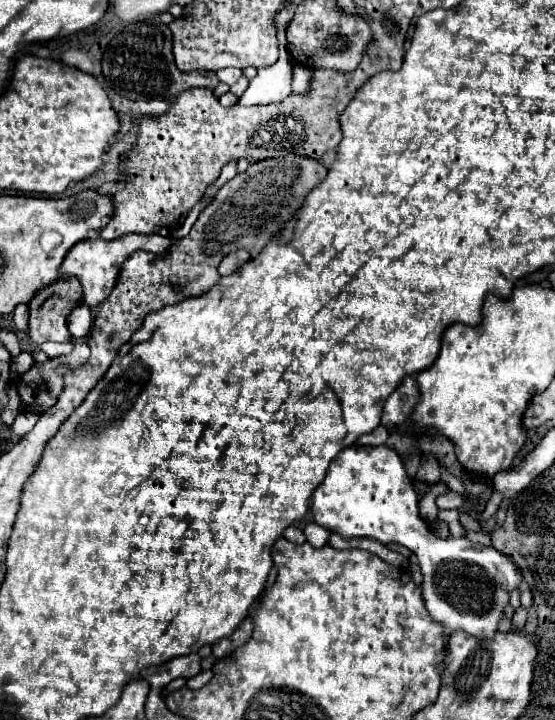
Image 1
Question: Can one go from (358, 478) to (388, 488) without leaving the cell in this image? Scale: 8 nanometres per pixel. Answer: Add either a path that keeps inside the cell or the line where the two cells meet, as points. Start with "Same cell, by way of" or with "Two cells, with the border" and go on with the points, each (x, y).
Same cell, by way of (377, 479)

